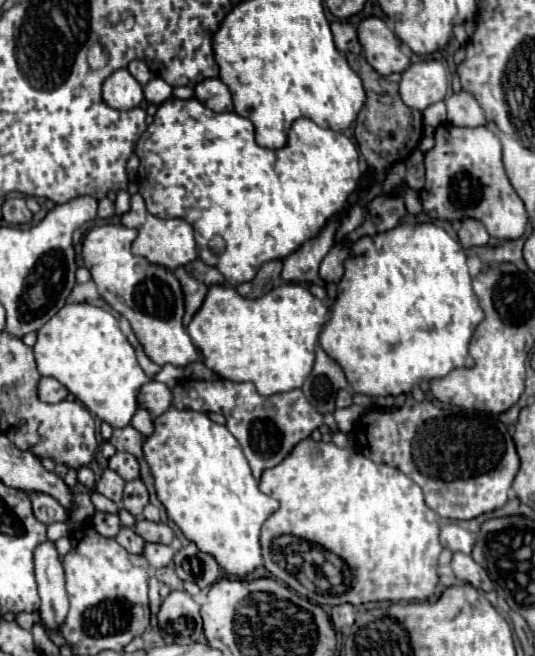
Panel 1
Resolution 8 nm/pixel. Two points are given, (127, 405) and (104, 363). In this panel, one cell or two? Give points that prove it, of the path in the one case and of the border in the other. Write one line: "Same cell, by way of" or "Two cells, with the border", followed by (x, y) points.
Same cell, by way of (126, 409), (109, 393)

